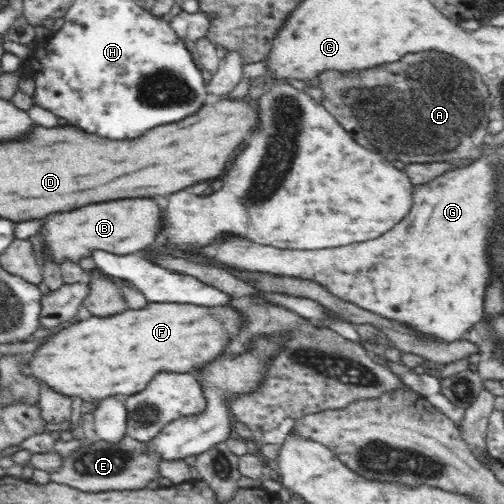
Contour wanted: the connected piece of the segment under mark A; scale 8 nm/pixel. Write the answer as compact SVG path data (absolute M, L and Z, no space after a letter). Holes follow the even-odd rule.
M427 50L419 53L408 53L404 55L400 60L378 65L376 70L358 70L340 72L336 71L336 74L332 74L332 70L328 70L326 74L318 74L320 78L316 78L314 84L321 88L323 92L323 99L321 103L328 109L328 113L332 114L332 117L336 118L336 121L340 122L342 127L346 127L348 133L367 149L374 150L374 152L380 152L389 161L392 162L405 162L424 164L429 162L440 162L454 160L465 160L468 156L474 156L479 150L480 146L484 146L484 138L488 138L488 92L489 88L481 80L480 74L474 69L470 68L466 63L462 62L458 57L451 54L440 52L438 50ZM412 120L418 120L418 126L412 128Z

